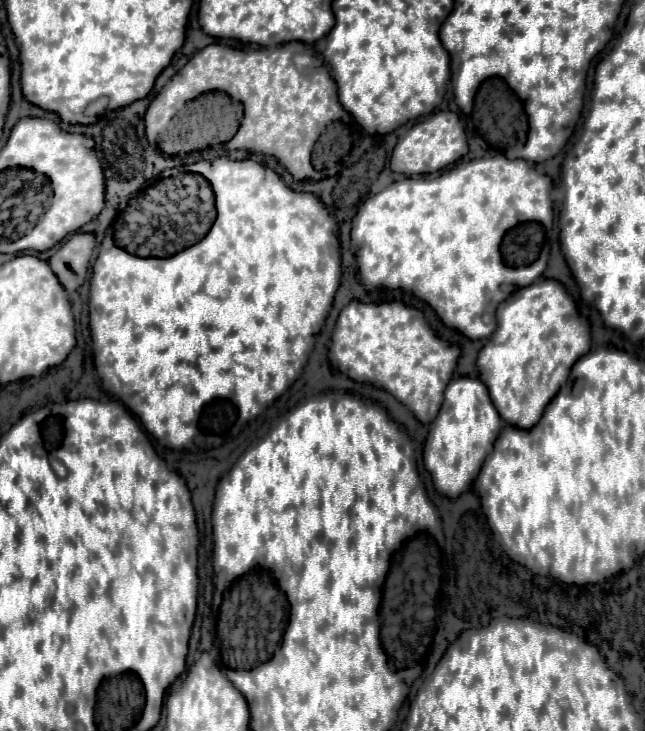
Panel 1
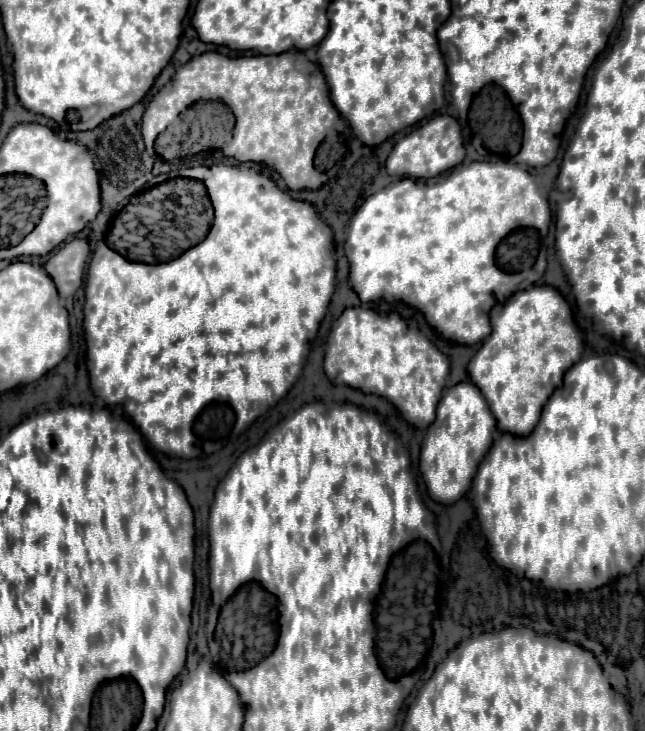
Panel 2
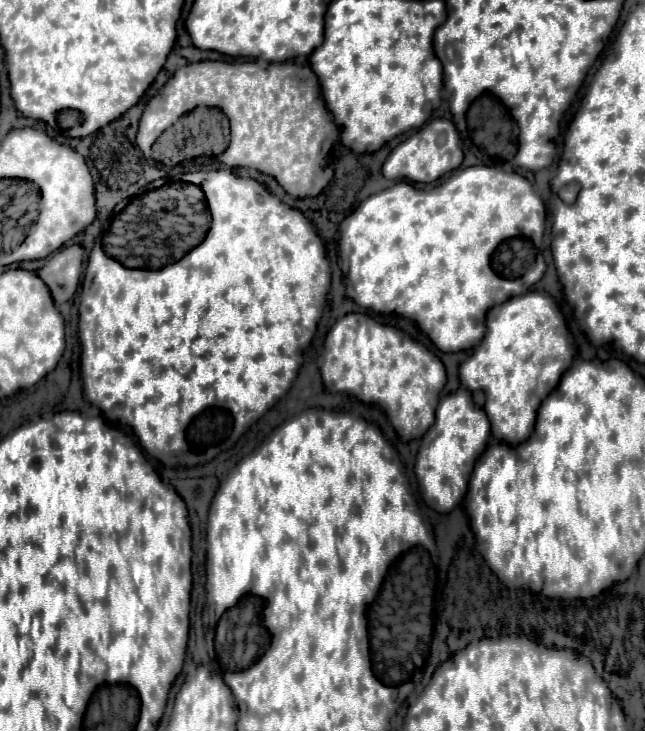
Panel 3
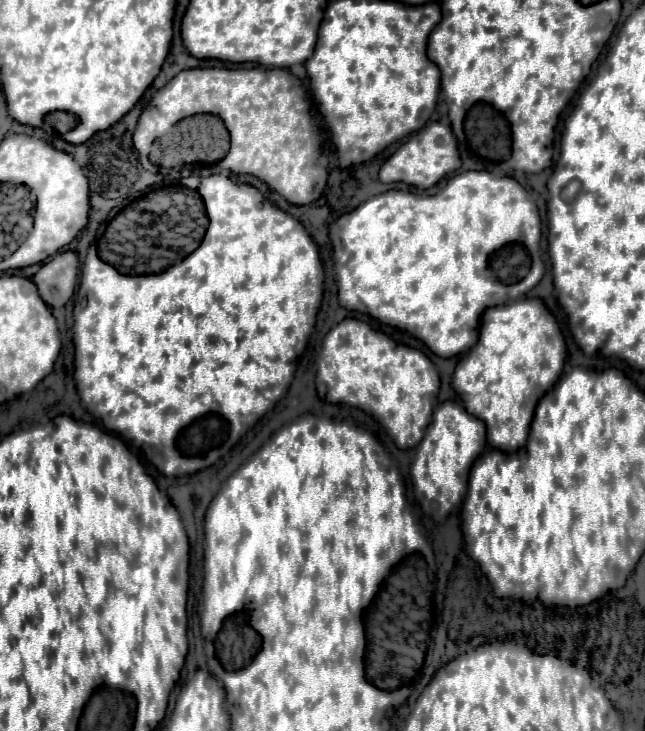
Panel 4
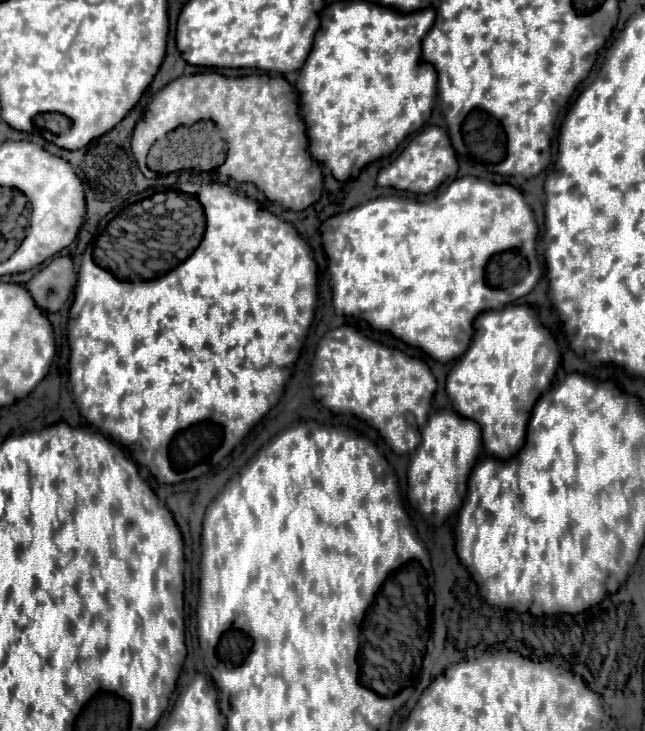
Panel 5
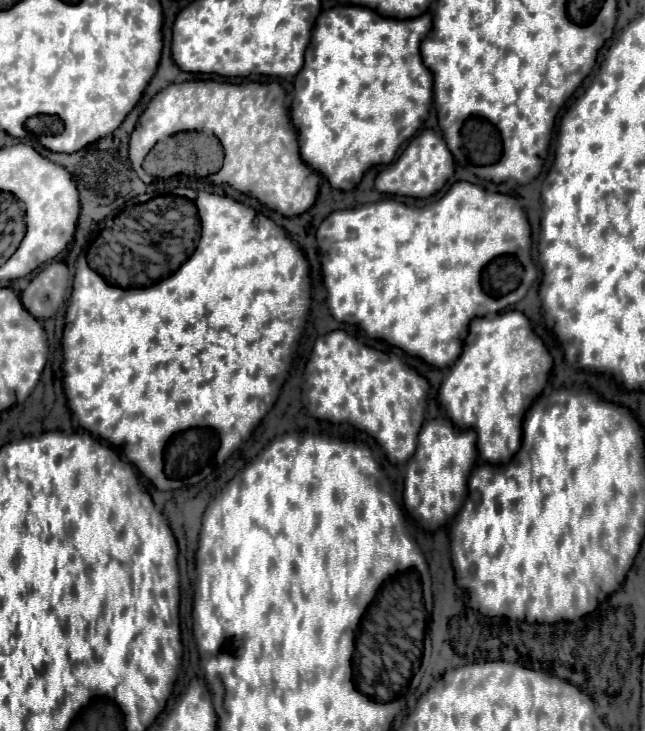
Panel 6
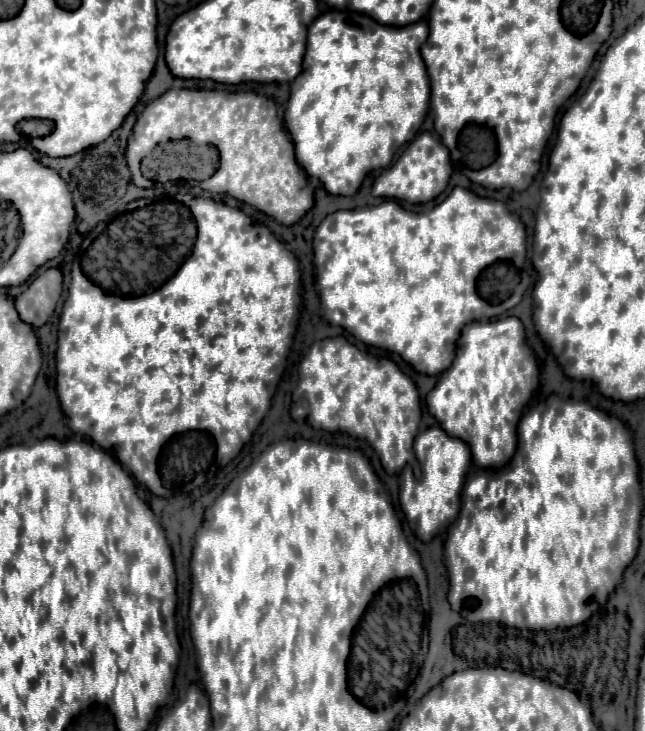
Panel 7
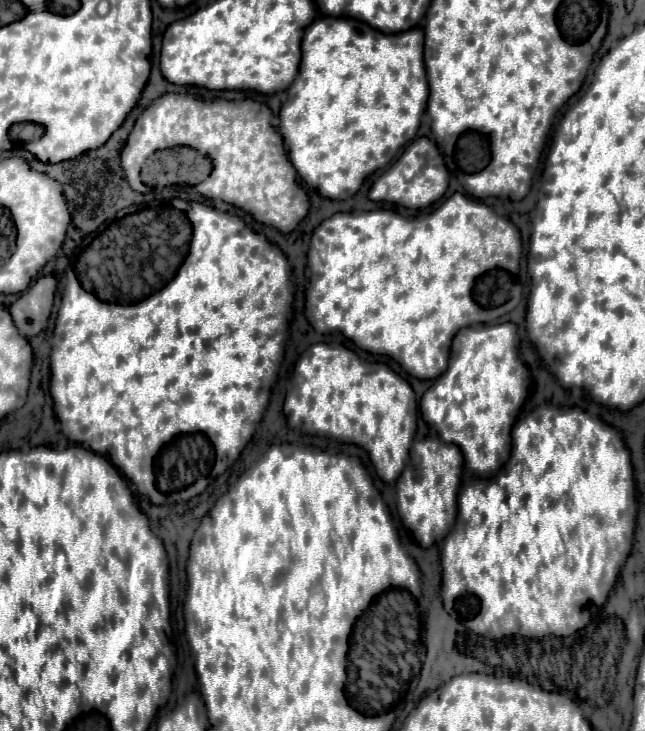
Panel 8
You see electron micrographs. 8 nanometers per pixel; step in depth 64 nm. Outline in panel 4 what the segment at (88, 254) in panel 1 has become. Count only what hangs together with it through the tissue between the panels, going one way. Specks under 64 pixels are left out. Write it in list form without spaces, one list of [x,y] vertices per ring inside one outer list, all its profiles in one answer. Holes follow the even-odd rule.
[[[72,250],[58,252],[34,274],[32,280],[48,306],[64,306],[72,298],[78,282],[78,254]]]

